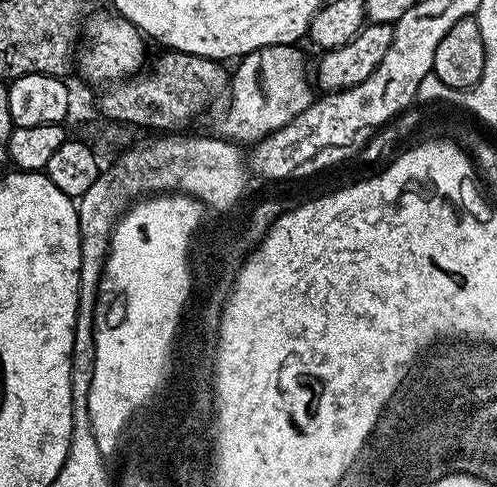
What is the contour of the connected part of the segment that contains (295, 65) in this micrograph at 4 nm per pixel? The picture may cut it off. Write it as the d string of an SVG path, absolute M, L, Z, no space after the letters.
M272 44L241 55L235 64L236 72L233 70L230 75L230 90L223 100L224 107L211 108L207 130L237 145L252 145L302 114L314 102L314 83L310 78L310 63L308 67L299 49L296 45Z

